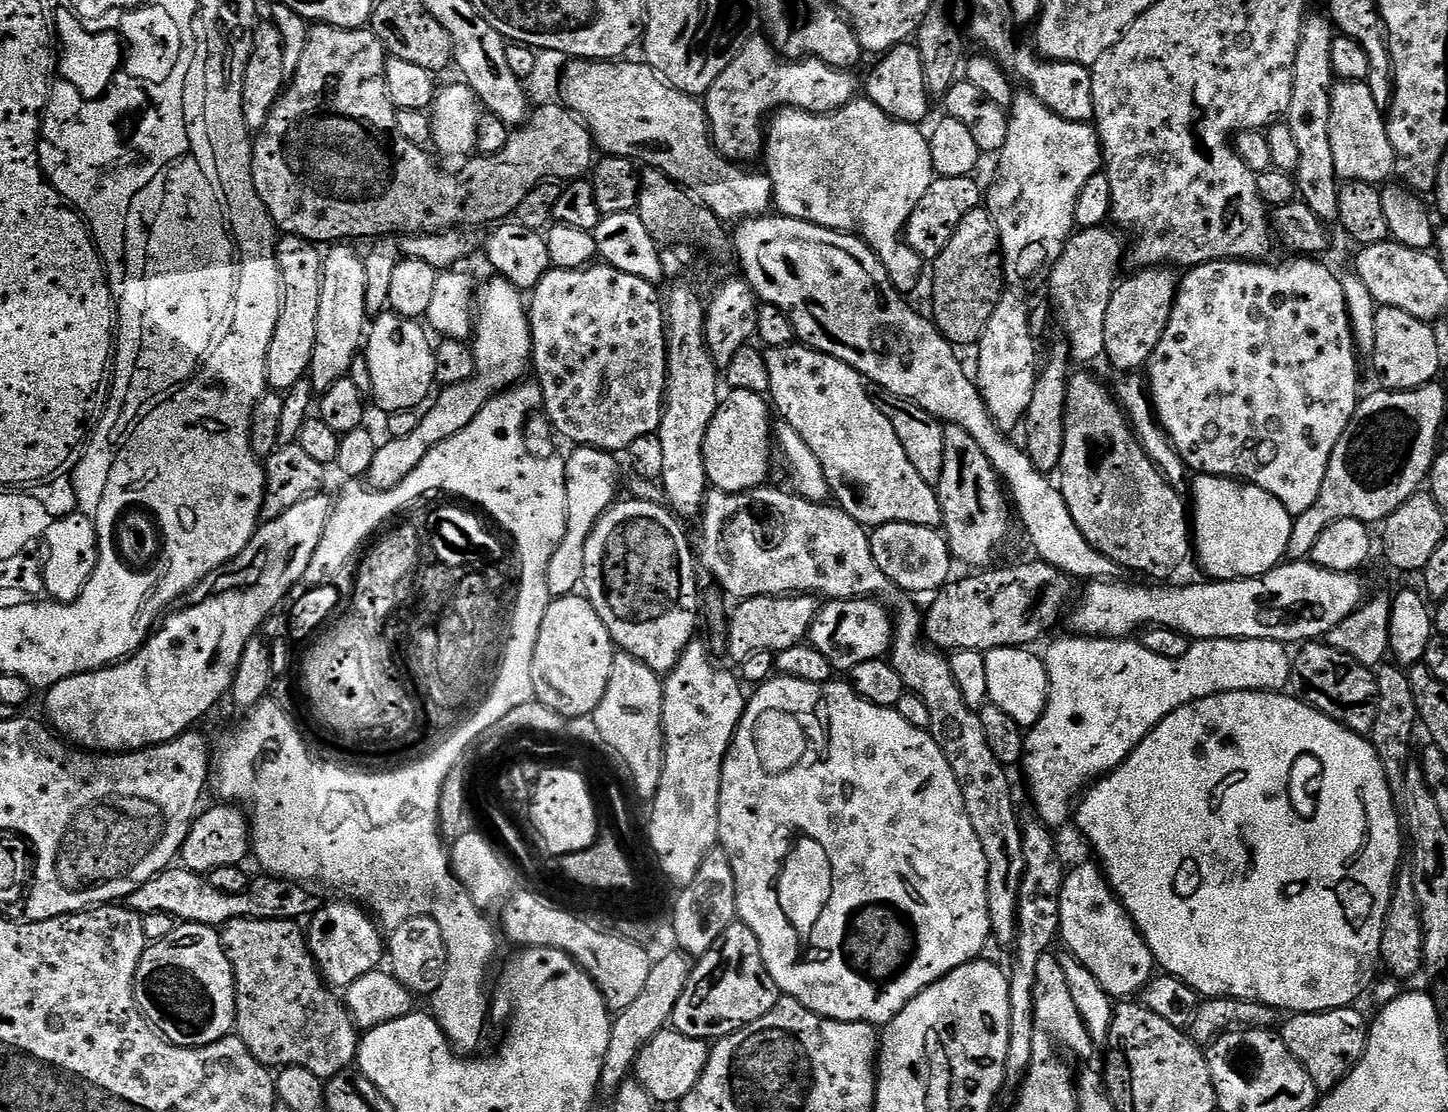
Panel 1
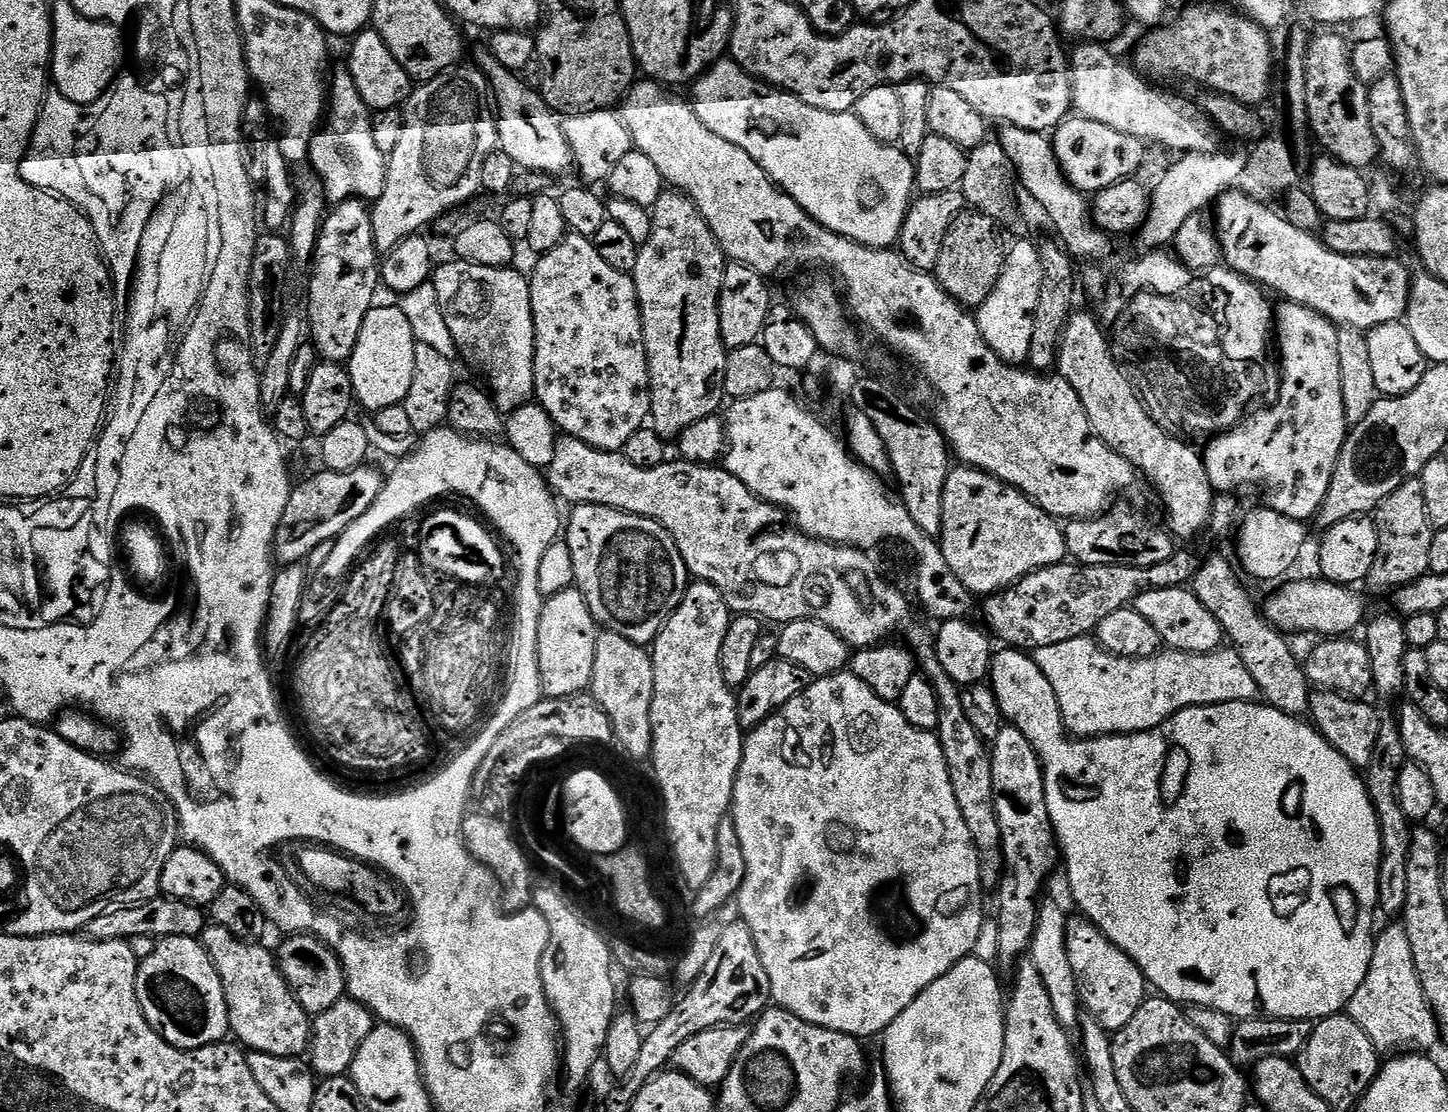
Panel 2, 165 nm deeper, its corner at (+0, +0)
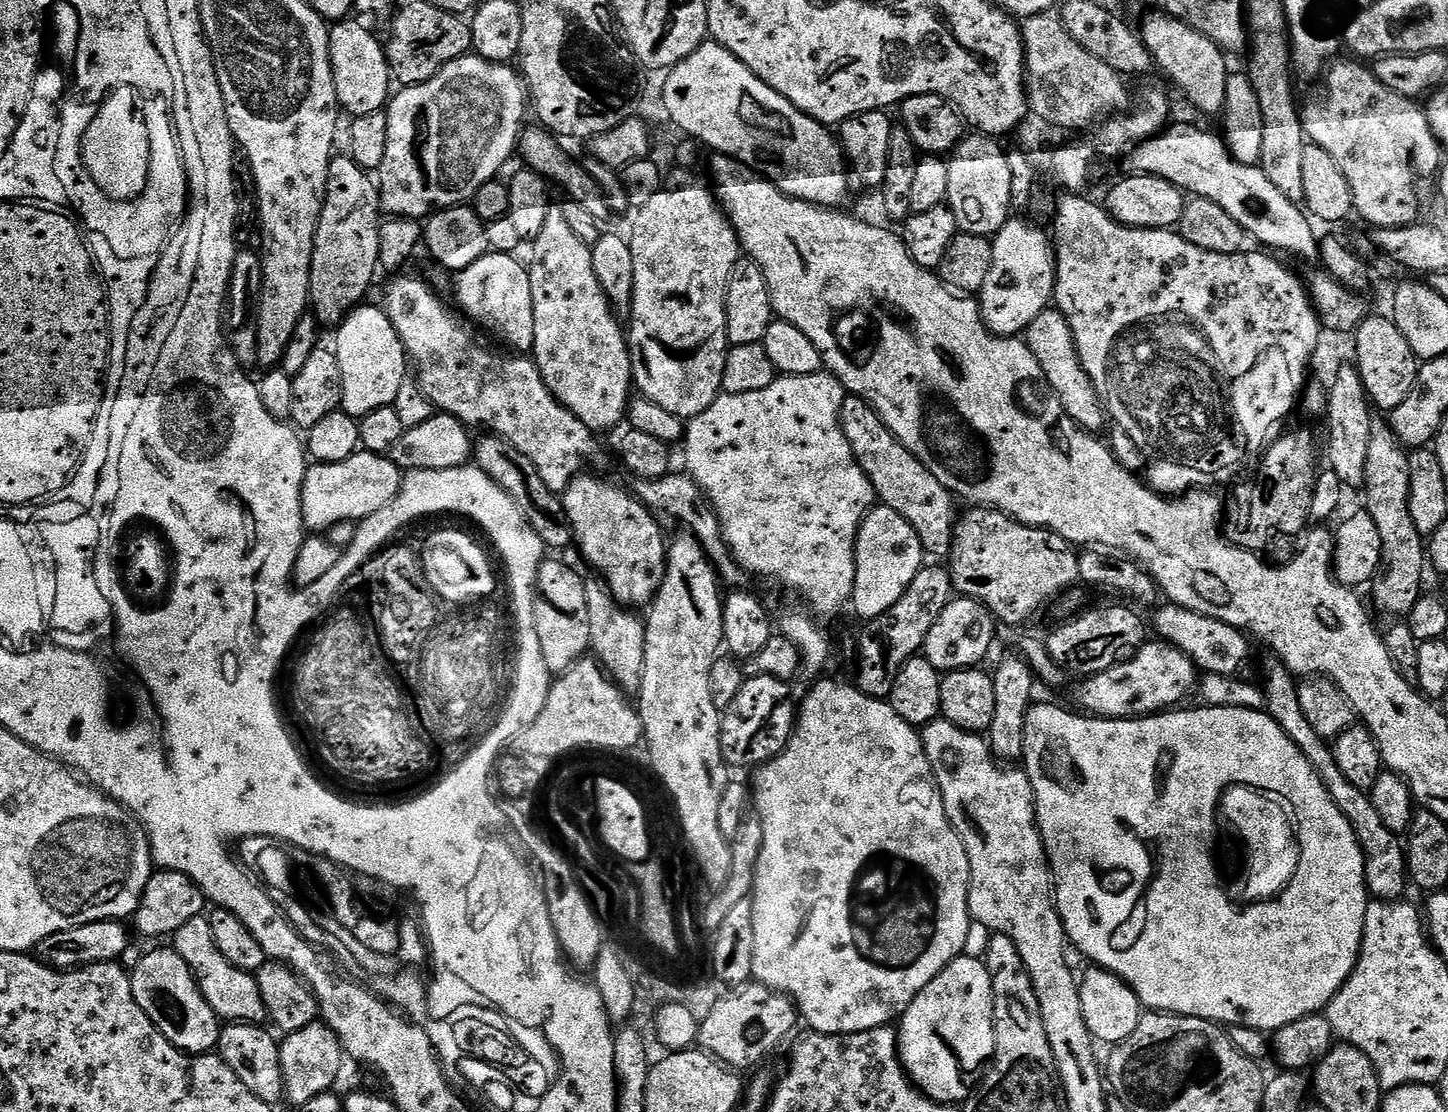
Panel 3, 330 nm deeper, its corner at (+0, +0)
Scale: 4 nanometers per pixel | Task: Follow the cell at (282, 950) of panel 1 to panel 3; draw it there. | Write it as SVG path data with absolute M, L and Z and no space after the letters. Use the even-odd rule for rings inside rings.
M207 915L190 918L190 922L186 922L186 926L176 932L174 947L176 953L186 962L186 966L190 966L190 970L196 975L206 1002L210 1002L214 1014L220 1017L221 1021L263 1025L268 1020L268 1007L262 1002L262 990L255 975L235 968L223 957L222 951L216 945Z

